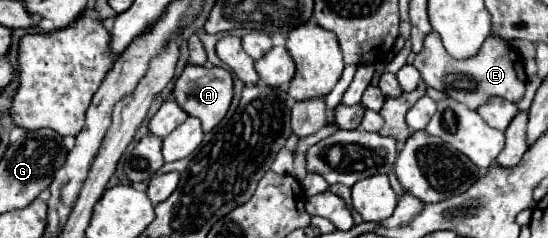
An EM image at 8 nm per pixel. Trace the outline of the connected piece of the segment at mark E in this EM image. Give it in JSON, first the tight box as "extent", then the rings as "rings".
{"extent":[414,31,526,109],"rings":[[[430,31],[424,39],[422,51],[414,59],[414,67],[420,71],[428,87],[444,91],[448,97],[468,105],[470,109],[476,109],[478,105],[486,103],[488,97],[518,101],[524,95],[524,85],[526,85],[524,61],[518,55],[518,51],[514,51],[508,43],[496,37],[488,37],[476,55],[458,61],[446,53],[442,41],[438,39],[438,33]]]}

